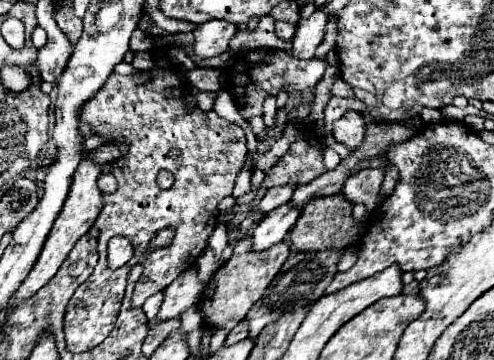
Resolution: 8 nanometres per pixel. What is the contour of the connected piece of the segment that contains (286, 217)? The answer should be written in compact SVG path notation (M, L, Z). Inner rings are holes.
M281 205L277 209L273 209L271 213L267 213L263 217L263 221L253 229L253 251L265 251L269 249L273 243L279 243L285 239L287 231L295 225L299 217L299 211L295 211L293 207Z

